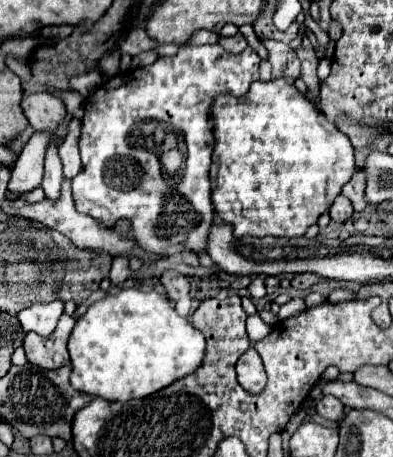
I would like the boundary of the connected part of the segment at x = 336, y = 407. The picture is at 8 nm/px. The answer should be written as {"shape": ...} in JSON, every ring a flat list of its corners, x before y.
{"shape":[[323,395,323,399,317,403,315,409,317,409,317,415,321,415,327,421,339,421,345,415,343,403,333,395]]}

